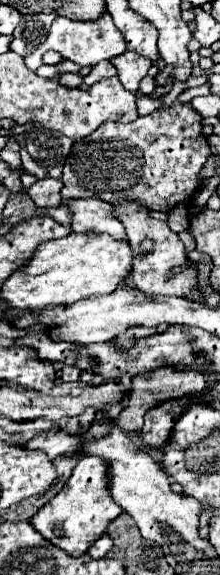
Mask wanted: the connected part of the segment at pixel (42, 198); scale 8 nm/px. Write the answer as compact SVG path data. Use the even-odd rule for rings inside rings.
M47 177L47 179L39 179L33 187L27 189L27 193L35 201L37 207L49 209L49 207L59 207L61 205L61 195L59 195L61 187L63 187L63 183L59 179Z

